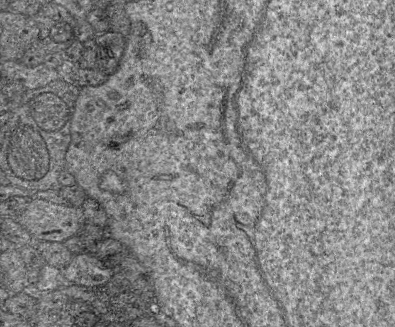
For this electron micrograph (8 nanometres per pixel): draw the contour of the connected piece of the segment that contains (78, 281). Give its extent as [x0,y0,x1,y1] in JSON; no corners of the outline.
[61,251,116,288]

